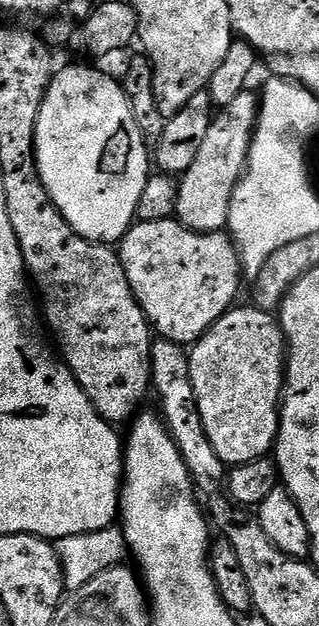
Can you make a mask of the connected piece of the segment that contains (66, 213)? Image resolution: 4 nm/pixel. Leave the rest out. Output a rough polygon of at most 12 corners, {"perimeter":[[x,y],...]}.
{"perimeter":[[55,74],[36,123],[42,184],[64,221],[117,244],[151,148],[125,86]]}

